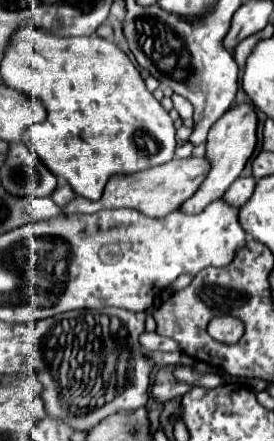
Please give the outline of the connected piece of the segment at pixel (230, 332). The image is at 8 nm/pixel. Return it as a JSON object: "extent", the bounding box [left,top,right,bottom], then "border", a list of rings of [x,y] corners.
{"extent":[208,315,244,343],"border":[[[224,315],[224,317],[216,317],[210,321],[208,325],[208,333],[210,337],[214,337],[216,341],[222,343],[236,343],[238,337],[242,337],[244,333],[244,323],[232,315]]]}

